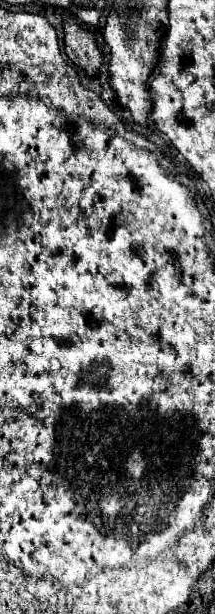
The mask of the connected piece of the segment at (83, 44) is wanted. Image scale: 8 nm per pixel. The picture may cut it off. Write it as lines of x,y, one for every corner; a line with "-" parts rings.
72,19
64,21
64,51
68,59
80,65
88,75
94,75
98,71
102,53
96,47
96,37
92,31
82,29

